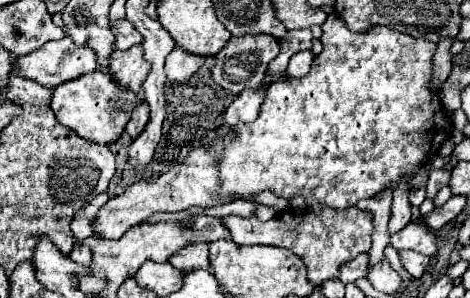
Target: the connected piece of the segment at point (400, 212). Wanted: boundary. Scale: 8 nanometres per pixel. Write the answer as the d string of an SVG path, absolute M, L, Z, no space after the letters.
M405 186L395 188L393 192L393 208L391 208L391 220L389 220L389 232L399 232L411 218L411 204L407 200L409 192Z

